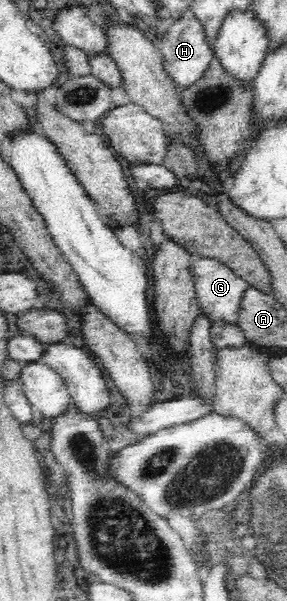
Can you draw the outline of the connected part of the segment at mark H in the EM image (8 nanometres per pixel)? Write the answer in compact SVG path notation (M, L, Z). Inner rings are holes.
M197 17L176 19L167 31L167 36L159 39L156 44L163 55L165 68L169 70L169 74L173 76L173 80L179 84L179 87L185 89L188 85L195 83L203 75L203 71L209 67L216 53L214 45L210 43L205 26Z

